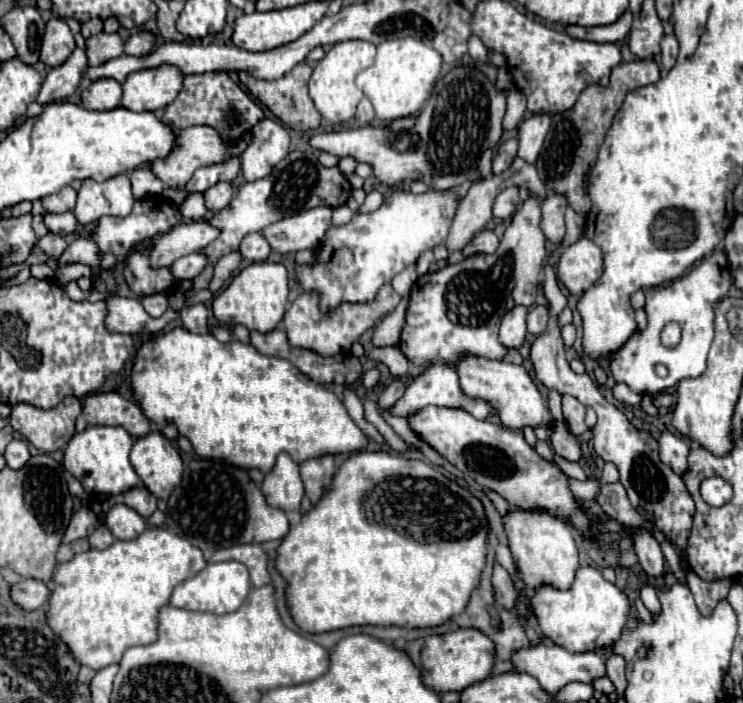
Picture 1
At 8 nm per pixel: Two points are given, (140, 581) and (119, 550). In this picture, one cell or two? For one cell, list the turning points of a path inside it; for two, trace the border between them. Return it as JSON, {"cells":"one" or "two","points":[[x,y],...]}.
{"cells":"one","points":[[136,583]]}

